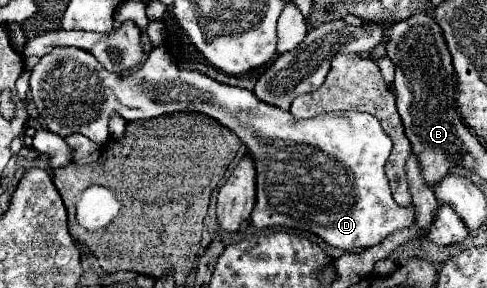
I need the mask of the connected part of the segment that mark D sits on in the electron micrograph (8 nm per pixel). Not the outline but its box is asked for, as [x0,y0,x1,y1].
[29,46,415,252]

